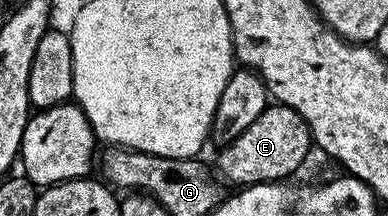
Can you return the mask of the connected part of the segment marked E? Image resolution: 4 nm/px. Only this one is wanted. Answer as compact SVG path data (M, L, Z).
M275 102L263 111L261 118L257 118L253 126L249 126L249 130L245 130L245 134L238 136L220 152L223 153L219 156L218 175L228 185L270 184L291 178L306 162L307 155L313 152L313 141L311 131L301 114L297 114L289 106Z

